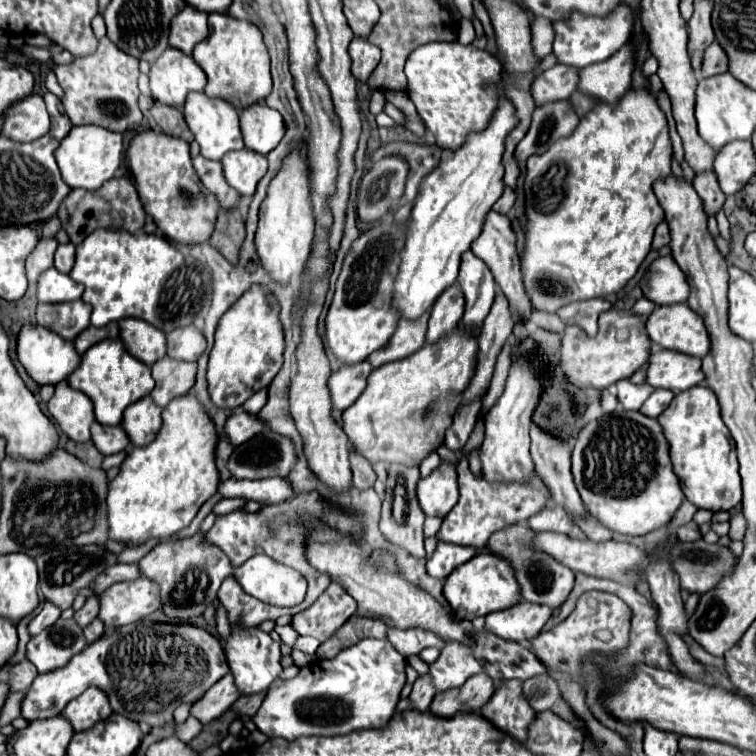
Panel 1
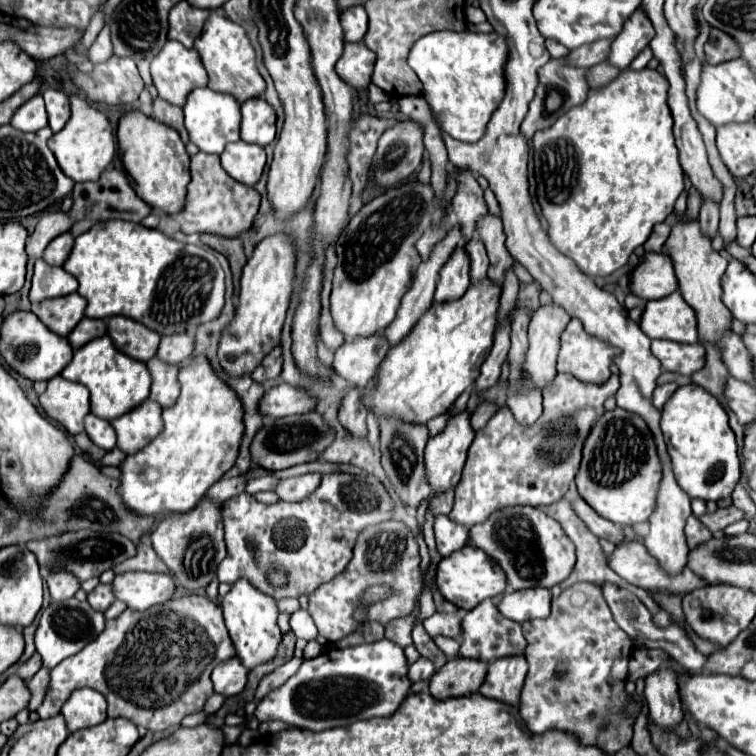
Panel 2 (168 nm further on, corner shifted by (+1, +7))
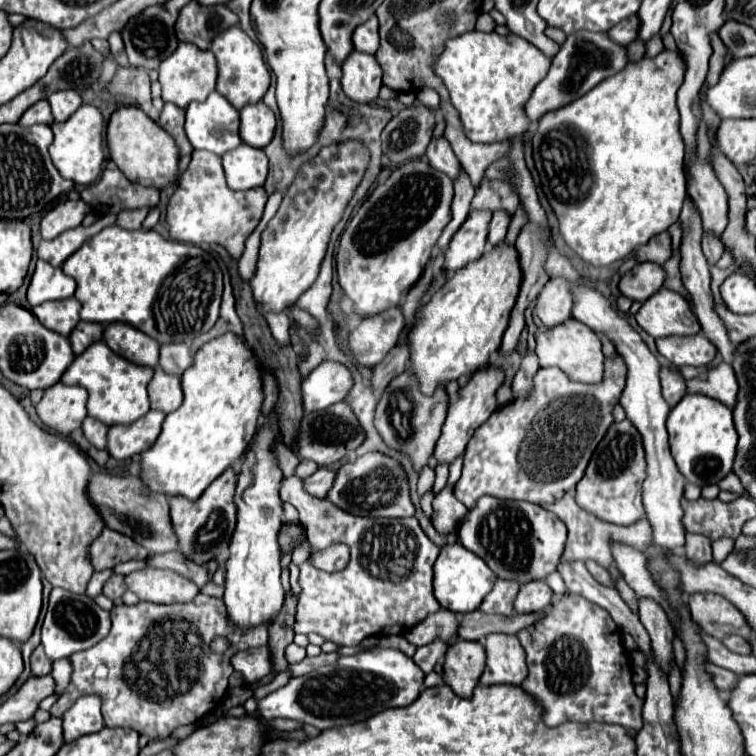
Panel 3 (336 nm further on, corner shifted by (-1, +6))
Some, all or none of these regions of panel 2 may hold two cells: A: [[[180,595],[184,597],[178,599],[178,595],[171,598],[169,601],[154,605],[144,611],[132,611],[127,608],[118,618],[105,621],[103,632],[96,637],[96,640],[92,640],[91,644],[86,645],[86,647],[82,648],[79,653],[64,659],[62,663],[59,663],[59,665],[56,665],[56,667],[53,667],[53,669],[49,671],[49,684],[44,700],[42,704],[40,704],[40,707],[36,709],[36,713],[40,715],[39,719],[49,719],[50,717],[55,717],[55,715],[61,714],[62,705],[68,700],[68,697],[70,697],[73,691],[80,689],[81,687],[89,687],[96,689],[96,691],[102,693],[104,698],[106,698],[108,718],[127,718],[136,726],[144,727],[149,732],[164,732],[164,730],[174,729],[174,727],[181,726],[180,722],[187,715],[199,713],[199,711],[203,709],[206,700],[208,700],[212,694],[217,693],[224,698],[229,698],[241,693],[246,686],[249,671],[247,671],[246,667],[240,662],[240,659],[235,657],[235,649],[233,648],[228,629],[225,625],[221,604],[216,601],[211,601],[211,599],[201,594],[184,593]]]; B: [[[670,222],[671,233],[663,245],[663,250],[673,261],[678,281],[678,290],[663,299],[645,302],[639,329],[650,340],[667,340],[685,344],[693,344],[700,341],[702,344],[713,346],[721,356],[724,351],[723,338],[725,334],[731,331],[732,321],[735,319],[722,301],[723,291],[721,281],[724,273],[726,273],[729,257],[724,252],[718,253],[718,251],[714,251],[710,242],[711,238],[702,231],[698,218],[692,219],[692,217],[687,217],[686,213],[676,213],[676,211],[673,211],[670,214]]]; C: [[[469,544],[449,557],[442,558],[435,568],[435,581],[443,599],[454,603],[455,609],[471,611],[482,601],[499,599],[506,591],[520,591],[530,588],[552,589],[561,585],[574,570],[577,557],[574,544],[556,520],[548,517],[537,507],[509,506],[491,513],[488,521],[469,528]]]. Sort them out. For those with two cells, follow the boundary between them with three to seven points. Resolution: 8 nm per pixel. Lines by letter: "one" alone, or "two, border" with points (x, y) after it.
A: two, border (234, 656), (222, 660), (211, 671), (210, 679), (214, 692)
B: two, border (679, 289), (683, 300), (695, 313), (696, 329), (700, 340)
C: two, border (468, 544), (481, 548), (499, 565), (505, 575), (508, 590)

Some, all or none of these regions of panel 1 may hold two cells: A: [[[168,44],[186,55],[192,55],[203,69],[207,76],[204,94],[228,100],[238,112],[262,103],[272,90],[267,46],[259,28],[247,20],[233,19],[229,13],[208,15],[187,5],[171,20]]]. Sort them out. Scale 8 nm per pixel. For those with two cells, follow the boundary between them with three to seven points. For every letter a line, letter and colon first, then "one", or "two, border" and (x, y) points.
A: two, border (208, 15), (207, 34), (192, 49), (192, 54)

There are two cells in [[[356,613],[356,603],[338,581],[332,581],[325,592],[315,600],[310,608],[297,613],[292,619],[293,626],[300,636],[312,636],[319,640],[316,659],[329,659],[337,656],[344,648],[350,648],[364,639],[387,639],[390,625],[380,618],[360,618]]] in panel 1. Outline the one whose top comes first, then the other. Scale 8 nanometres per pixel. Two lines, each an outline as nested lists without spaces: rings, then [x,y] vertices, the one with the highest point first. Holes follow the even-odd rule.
[[[332,581],[310,608],[292,618],[292,623],[300,636],[312,636],[323,643],[355,613],[353,597],[338,581]]]
[[[354,615],[337,630],[336,634],[320,643],[315,658],[334,658],[344,648],[350,648],[364,639],[387,639],[389,627],[390,625],[380,618],[360,618]]]

